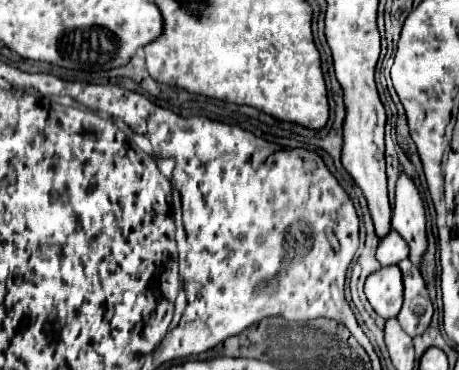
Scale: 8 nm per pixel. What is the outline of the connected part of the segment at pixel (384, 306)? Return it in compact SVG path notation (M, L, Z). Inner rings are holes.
M386 266L372 272L364 284L364 294L370 306L384 320L394 318L400 312L404 300L402 292L404 292L402 272L398 266Z

